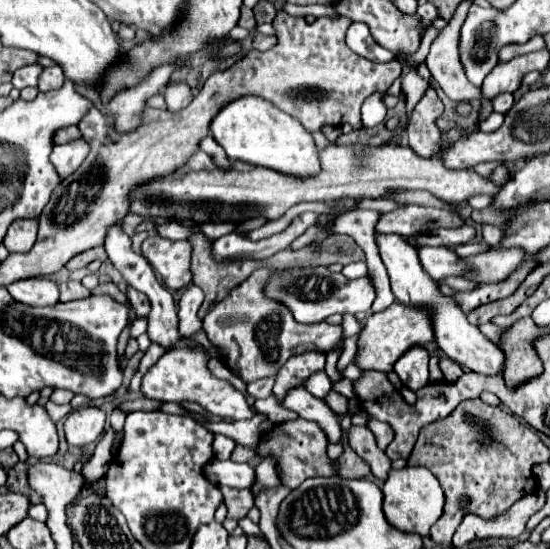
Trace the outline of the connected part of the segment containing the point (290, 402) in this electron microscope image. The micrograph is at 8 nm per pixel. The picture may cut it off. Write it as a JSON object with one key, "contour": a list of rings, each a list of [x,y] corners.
{"contour":[[[293,389],[283,401],[283,407],[297,411],[303,419],[319,423],[323,433],[327,433],[329,443],[341,443],[343,441],[343,429],[339,425],[337,415],[327,407],[327,403],[315,395],[311,395],[307,389]]]}

